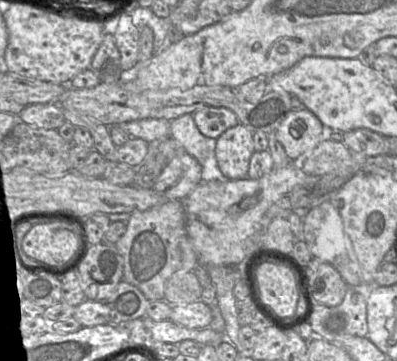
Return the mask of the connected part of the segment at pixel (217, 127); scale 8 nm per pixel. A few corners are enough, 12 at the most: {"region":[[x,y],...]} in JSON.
{"region":[[201,107],[192,116],[214,139],[239,124],[226,107]]}

